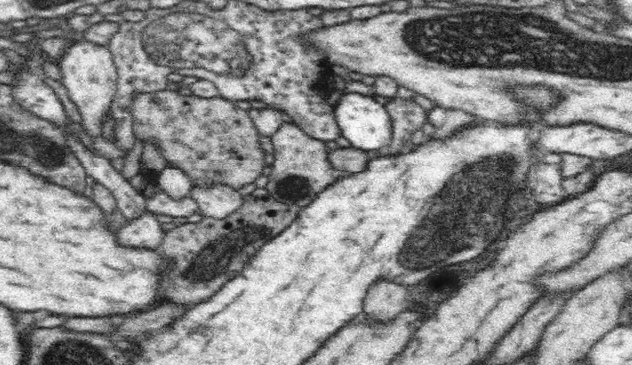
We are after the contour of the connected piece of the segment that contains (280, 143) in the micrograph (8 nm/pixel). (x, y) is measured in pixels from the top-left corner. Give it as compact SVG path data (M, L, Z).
M283 123L282 126L269 138L273 148L274 162L272 162L272 174L269 174L269 181L280 182L288 176L304 178L308 184L308 192L316 196L322 192L330 183L344 176L343 171L334 170L333 166L326 160L326 146L324 142L318 142L310 138L306 130L299 124Z

